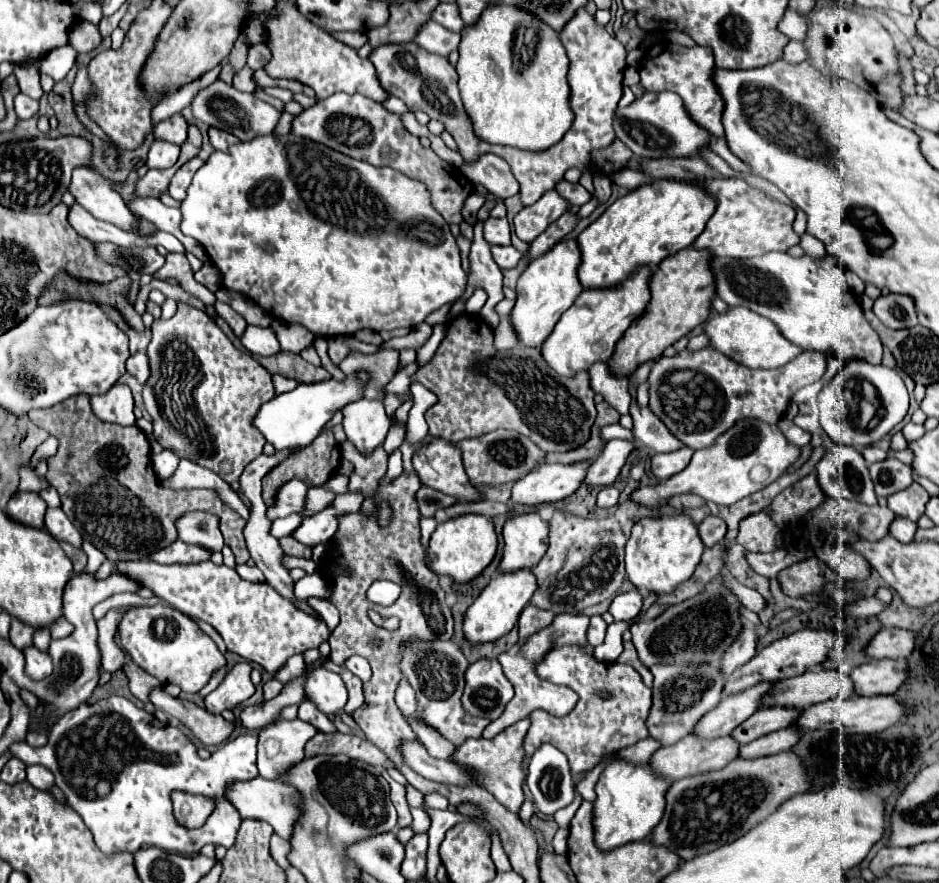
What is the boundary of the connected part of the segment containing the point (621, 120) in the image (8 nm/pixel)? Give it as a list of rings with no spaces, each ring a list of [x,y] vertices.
[[[643,92],[641,98],[635,98],[629,106],[625,108],[617,108],[615,110],[615,116],[613,116],[613,128],[615,128],[615,134],[617,138],[633,150],[635,156],[643,156],[643,158],[669,158],[669,156],[683,156],[683,154],[699,154],[699,150],[703,146],[709,144],[709,138],[711,134],[707,130],[703,130],[699,124],[695,124],[689,114],[685,112],[683,108],[683,102],[677,94],[673,92]]]

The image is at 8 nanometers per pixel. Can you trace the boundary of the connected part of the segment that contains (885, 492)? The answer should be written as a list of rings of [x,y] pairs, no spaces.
[[[887,458],[883,462],[871,464],[869,470],[871,470],[871,480],[875,484],[875,492],[877,496],[883,498],[889,498],[899,490],[905,490],[913,482],[911,474],[913,470],[907,464],[899,462],[897,458]]]

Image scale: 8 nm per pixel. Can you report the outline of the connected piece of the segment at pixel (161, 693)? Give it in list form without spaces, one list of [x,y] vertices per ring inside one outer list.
[[[157,686],[149,692],[149,700],[153,702],[153,706],[157,706],[159,710],[175,716],[177,720],[181,720],[187,728],[191,728],[191,732],[205,744],[205,746],[215,746],[221,744],[223,740],[227,740],[227,736],[233,732],[235,724],[227,722],[223,716],[219,714],[209,714],[205,708],[189,702],[189,700],[181,700],[181,698],[173,698],[165,692],[163,686]]]

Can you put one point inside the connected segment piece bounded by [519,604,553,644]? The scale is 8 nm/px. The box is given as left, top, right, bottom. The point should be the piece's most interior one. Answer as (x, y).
(532, 619)

